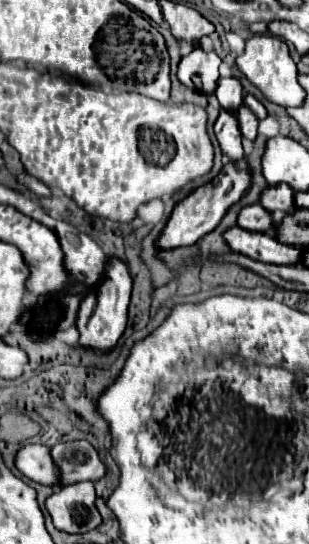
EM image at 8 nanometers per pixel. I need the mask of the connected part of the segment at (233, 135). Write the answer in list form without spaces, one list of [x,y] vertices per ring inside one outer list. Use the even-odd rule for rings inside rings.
[[[222,109],[220,111],[220,117],[216,119],[214,131],[216,131],[216,137],[220,141],[222,151],[232,161],[240,161],[242,159],[242,135],[240,135],[240,129],[238,129],[236,115]]]

